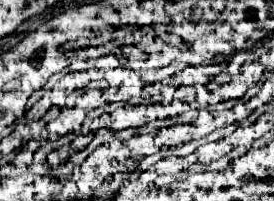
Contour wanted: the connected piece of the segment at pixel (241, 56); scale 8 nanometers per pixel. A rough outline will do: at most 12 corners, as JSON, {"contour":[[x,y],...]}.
{"contour":[[247,50],[237,52],[231,62],[231,76],[238,75],[242,65],[252,61]]}

